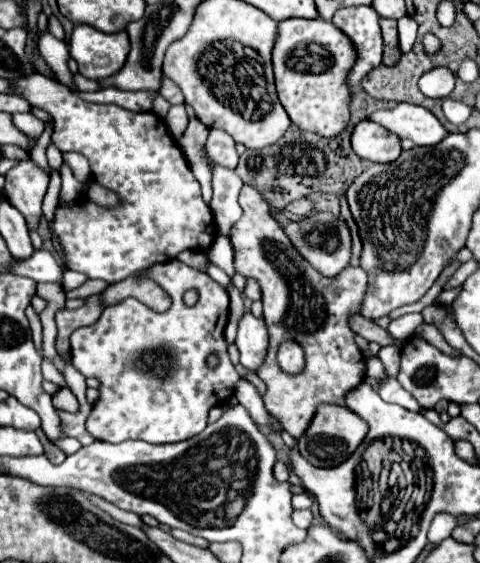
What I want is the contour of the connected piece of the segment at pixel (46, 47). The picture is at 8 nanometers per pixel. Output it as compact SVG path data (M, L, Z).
M48 29L44 31L44 35L40 37L38 41L38 47L40 47L40 53L42 57L46 59L46 63L56 71L58 75L58 81L64 83L68 89L72 91L78 91L78 87L74 85L74 75L70 73L66 61L68 61L68 45L58 41Z

